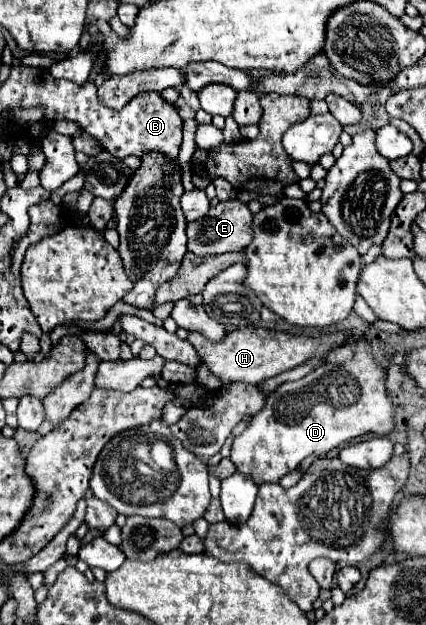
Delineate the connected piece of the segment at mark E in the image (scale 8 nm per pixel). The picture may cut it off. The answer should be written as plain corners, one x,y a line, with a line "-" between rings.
238,199
220,201
216,207
210,207
204,219
188,223
188,251
196,253
198,257
244,251
252,241
252,219
254,217
246,203

